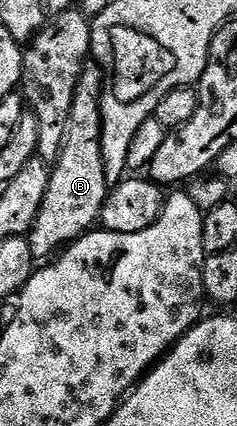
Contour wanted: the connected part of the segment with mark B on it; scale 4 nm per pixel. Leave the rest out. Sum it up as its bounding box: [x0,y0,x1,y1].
[27,64,111,259]

